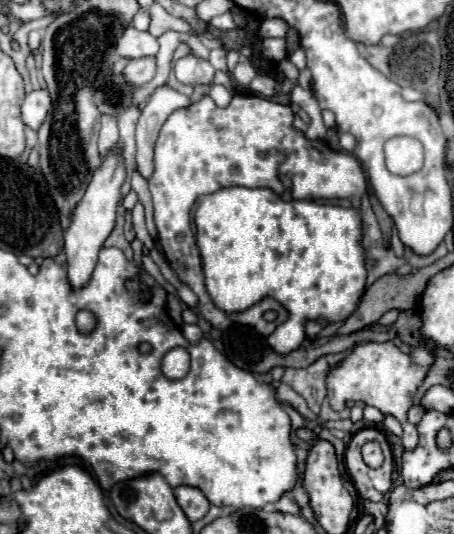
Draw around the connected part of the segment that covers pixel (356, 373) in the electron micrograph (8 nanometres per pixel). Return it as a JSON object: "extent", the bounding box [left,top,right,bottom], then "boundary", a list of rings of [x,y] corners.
{"extent":[326,341,434,451],"boundary":[[[392,341],[360,343],[340,363],[340,367],[332,369],[326,377],[330,407],[334,411],[342,411],[346,407],[346,401],[354,401],[354,403],[362,401],[366,405],[372,405],[380,409],[384,415],[392,415],[400,421],[403,429],[401,440],[404,449],[409,451],[415,449],[419,441],[418,432],[415,425],[406,421],[406,411],[412,407],[412,397],[416,389],[420,387],[432,359],[434,355],[424,347],[418,347],[410,355],[406,355],[406,353],[400,353]]]}

